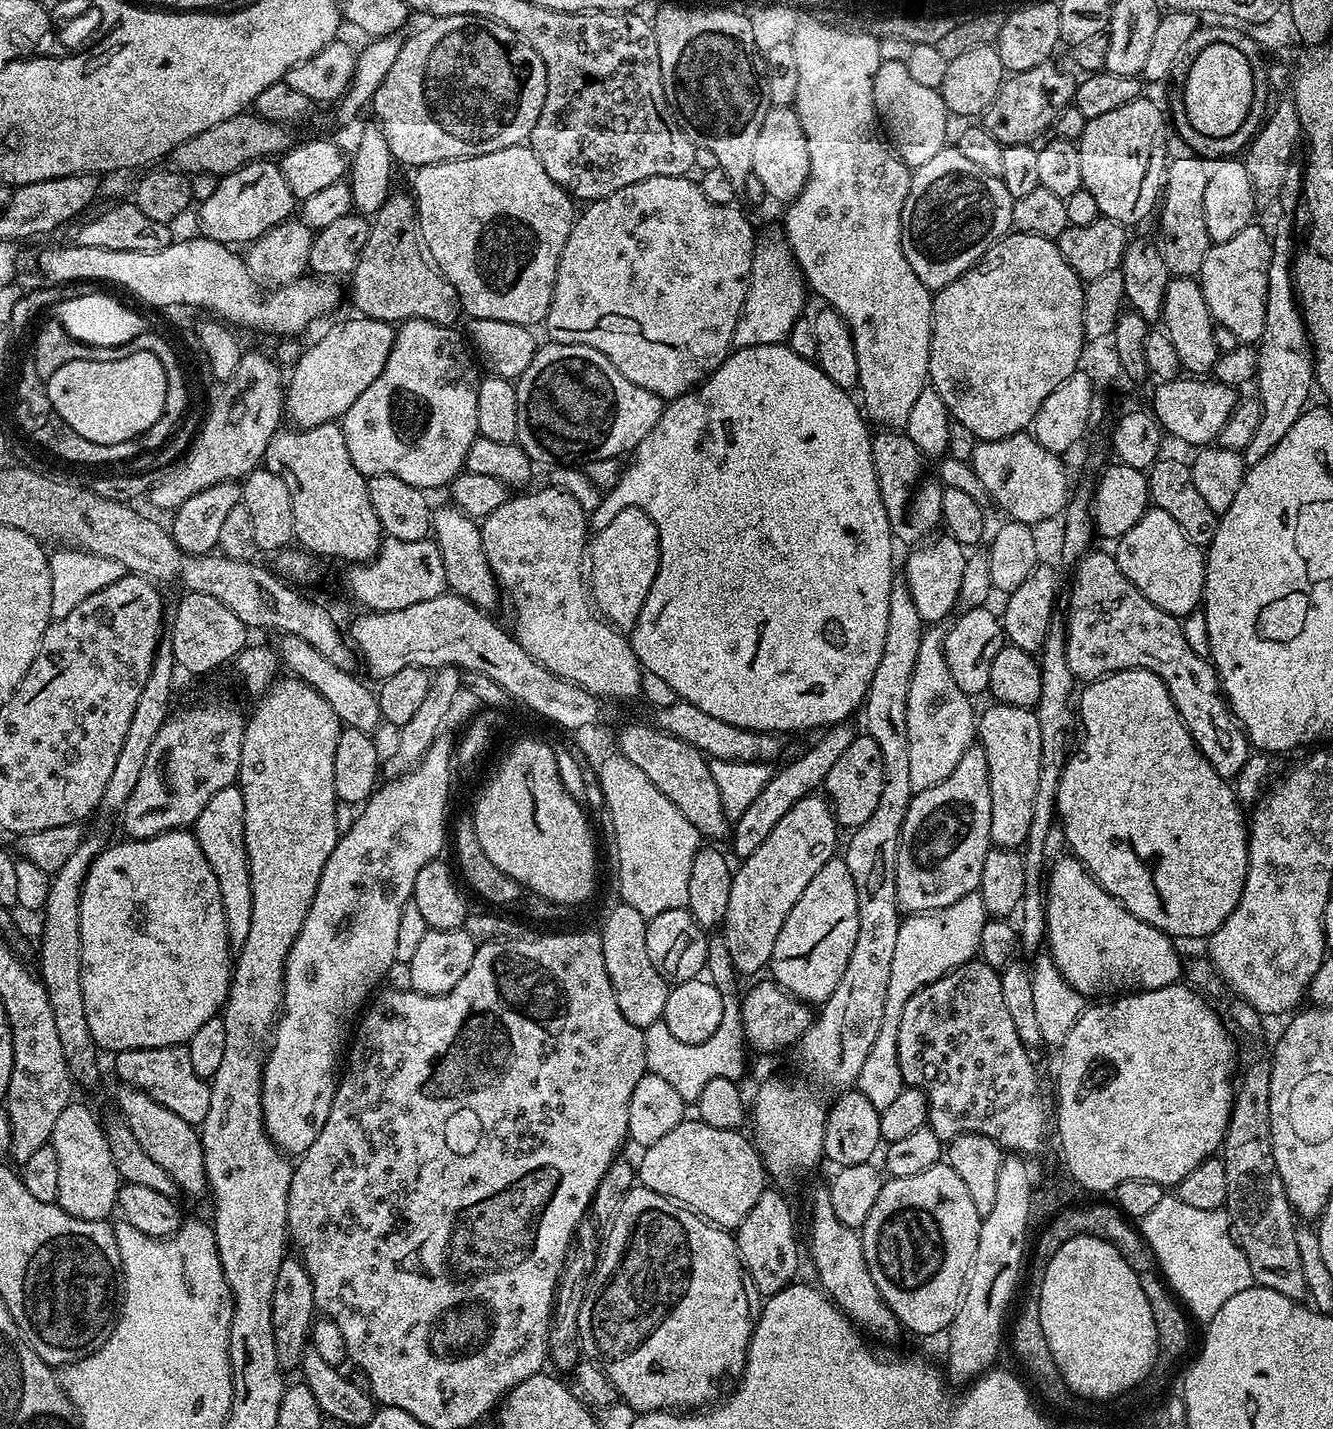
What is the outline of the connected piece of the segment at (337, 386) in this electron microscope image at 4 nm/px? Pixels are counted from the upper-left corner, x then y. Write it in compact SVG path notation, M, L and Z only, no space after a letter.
M355 319L330 327L317 344L309 349L306 348L297 357L292 368L294 372L292 376L290 374L285 389L285 415L294 423L291 425L297 429L322 426L341 419L344 412L350 410L354 402L358 402L358 394L362 394L362 390L366 390L366 386L370 386L370 382L374 382L378 374L382 374L386 366L386 358L390 358L394 335L393 325L387 320Z

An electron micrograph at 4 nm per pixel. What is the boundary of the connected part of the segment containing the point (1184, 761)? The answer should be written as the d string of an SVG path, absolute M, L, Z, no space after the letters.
M1127 668L1121 672L1109 672L1099 680L1091 681L1084 693L1078 696L1078 724L1084 728L1085 740L1080 749L1073 751L1062 770L1062 778L1058 782L1056 795L1056 814L1058 824L1064 827L1064 840L1069 844L1071 855L1080 860L1091 872L1092 877L1100 883L1127 912L1134 914L1142 922L1162 930L1167 936L1201 936L1207 938L1230 918L1230 914L1238 906L1240 895L1248 873L1248 837L1249 825L1246 823L1246 812L1236 798L1235 787L1210 766L1208 759L1200 753L1198 745L1178 714L1162 678L1145 668Z

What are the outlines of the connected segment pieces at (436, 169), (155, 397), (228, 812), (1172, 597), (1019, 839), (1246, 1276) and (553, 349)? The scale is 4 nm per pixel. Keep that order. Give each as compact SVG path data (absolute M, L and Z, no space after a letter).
M515 144L502 150L494 150L490 154L467 156L461 160L443 160L437 164L422 164L413 172L416 173L412 176L410 192L416 202L419 239L426 249L431 263L435 265L440 275L454 286L460 299L463 315L471 319L493 319L495 322L516 323L518 326L529 329L535 326L534 324L539 320L540 323L547 321L558 262L562 258L562 246L566 246L566 238L570 238L574 219L574 211L572 212L574 200L569 193L558 186L558 182L554 182L554 178L550 178L550 174L546 174L546 169L542 167L542 162L538 162L531 146Z
M152 353L130 354L118 362L66 362L46 382L48 397L66 426L96 443L126 442L154 426L167 394L166 371Z
M239 787L218 790L218 794L214 794L210 802L206 802L206 810L202 810L202 814L198 814L196 819L194 835L198 846L202 846L202 854L206 854L206 862L210 862L210 870L214 870L214 878L218 878L218 890L222 894L222 906L226 914L229 945L239 950L246 942L246 934L250 934L252 909L250 870L244 845L244 803Z
M1149 507L1144 517L1115 541L1114 559L1122 574L1138 586L1140 593L1171 616L1183 618L1201 607L1205 553L1187 540L1181 526L1166 511Z
M993 703L991 707L986 709L984 713L981 711L978 716L978 744L986 754L988 773L990 774L990 838L995 847L1020 850L1025 847L1030 834L1030 822L1034 818L1034 798L1038 794L1038 770L1042 770L1042 730L1038 726L1038 718L1033 709L1006 706L998 703Z
M1166 1194L1162 1202L1158 1202L1154 1210L1150 1210L1150 1214L1139 1217L1138 1227L1148 1249L1152 1251L1152 1259L1158 1265L1167 1287L1175 1293L1193 1321L1212 1320L1214 1314L1222 1310L1222 1305L1228 1299L1234 1298L1234 1294L1242 1294L1242 1290L1253 1287L1250 1262L1246 1262L1246 1254L1232 1235L1230 1221L1223 1211L1198 1210L1195 1206L1186 1206L1186 1202L1182 1202L1175 1194Z
M541 343L537 347L533 360L527 366L525 372L515 381L516 393L518 394L518 434L516 435L516 443L520 445L521 450L537 465L562 464L576 466L581 463L579 460L583 456L588 460L612 460L615 456L622 455L623 452L631 453L636 449L642 442L642 438L646 438L646 434L650 434L650 430L654 430L658 418L664 413L665 401L654 395L650 390L646 390L642 386L634 386L629 380L622 378L622 374L618 374L618 370L610 362L610 358L606 358L606 354L602 354L590 346L585 344L547 343Z

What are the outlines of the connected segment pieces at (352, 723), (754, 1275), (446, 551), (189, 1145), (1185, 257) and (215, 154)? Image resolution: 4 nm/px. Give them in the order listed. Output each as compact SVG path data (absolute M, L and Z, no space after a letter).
M282 634L277 640L279 642L275 644L274 651L279 661L283 665L285 663L295 677L318 690L330 702L331 709L338 714L343 725L369 734L374 732L381 723L382 717L379 699L373 691L371 693L358 679L354 678L351 671L336 667L328 659L323 658L322 654L297 635Z
M772 1186L765 1187L764 1193L754 1204L754 1210L750 1210L734 1235L747 1279L755 1291L757 1288L761 1292L761 1297L778 1294L797 1279L802 1257L796 1249L796 1220L792 1217L787 1198L775 1192Z
M445 502L432 513L431 535L442 554L442 566L446 566L448 588L463 600L469 600L475 608L492 610L502 592L484 553L480 524L462 514L455 504Z
M127 1086L119 1090L116 1104L124 1111L123 1123L128 1125L142 1150L173 1179L181 1193L200 1196L204 1192L205 1195L209 1191L208 1175L199 1131L193 1125L182 1122L178 1114L166 1110L166 1106L158 1106L158 1102L154 1102L146 1093Z
M1183 154L1176 161L1173 159L1167 165L1164 183L1162 185L1162 199L1158 204L1158 216L1160 212L1160 240L1158 247L1162 258L1165 259L1166 270L1176 278L1196 278L1202 270L1202 261L1214 244L1214 236L1207 232L1205 191L1207 180L1210 177L1209 165L1201 157L1195 154Z
M241 114L226 122L218 122L218 126L210 126L210 130L202 130L202 134L194 134L194 138L182 142L170 153L170 160L185 174L209 172L219 178L238 170L250 160L272 158L287 152L290 147L288 132L285 125L271 124L255 114Z

